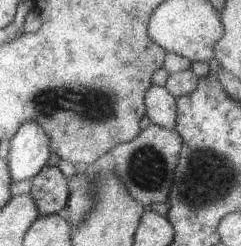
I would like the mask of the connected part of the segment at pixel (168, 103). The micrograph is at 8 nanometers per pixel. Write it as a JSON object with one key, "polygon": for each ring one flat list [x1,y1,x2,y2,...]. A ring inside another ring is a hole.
{"polygon":[[151,85,145,92,144,110,151,124,165,130,175,128,176,99,163,86]]}

